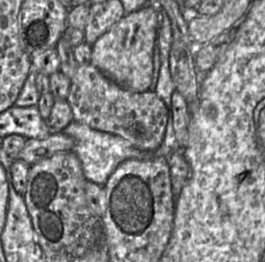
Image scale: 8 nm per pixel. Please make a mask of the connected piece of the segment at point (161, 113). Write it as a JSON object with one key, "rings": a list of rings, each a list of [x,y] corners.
{"rings":[[[92,63],[79,65],[76,73],[70,78],[71,86],[67,102],[71,107],[75,122],[88,125],[90,128],[102,132],[112,133],[128,140],[131,144],[142,151],[156,151],[163,143],[166,128],[170,119],[170,109],[155,92],[133,92],[125,89],[106,76],[99,68]]]}

